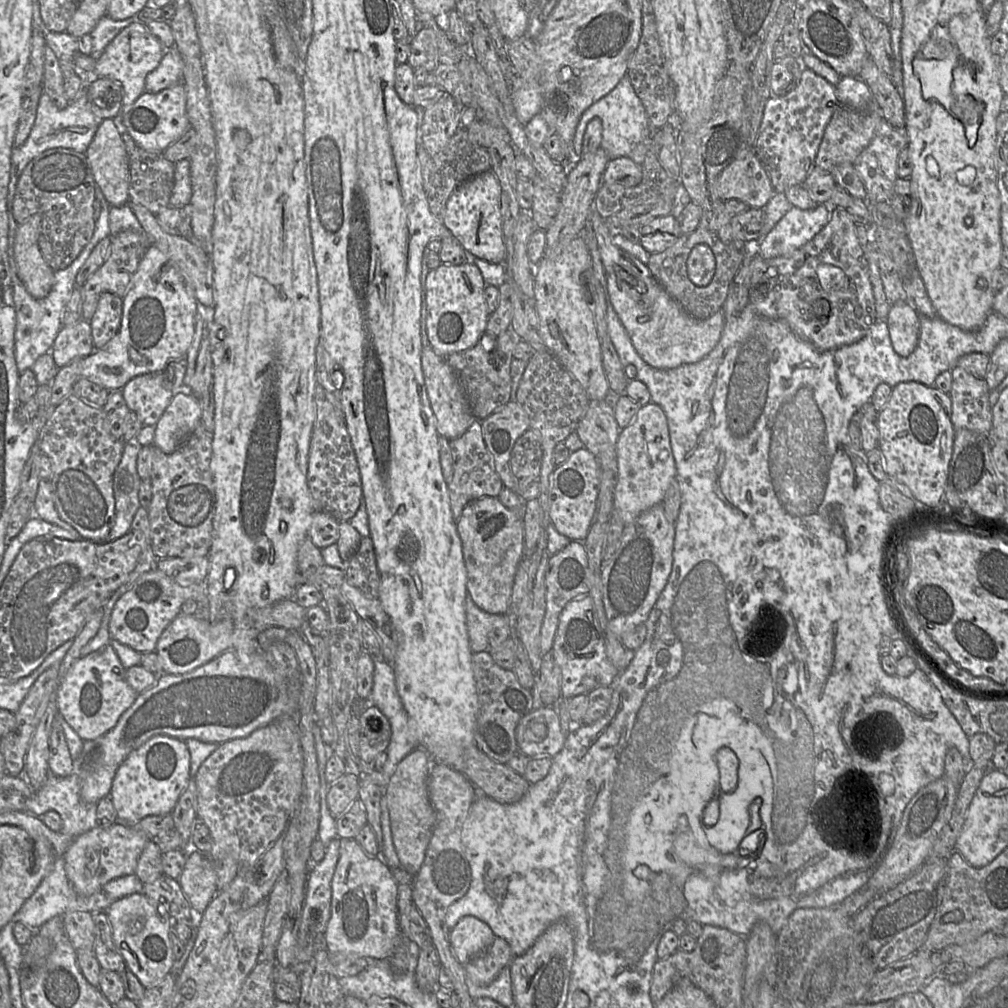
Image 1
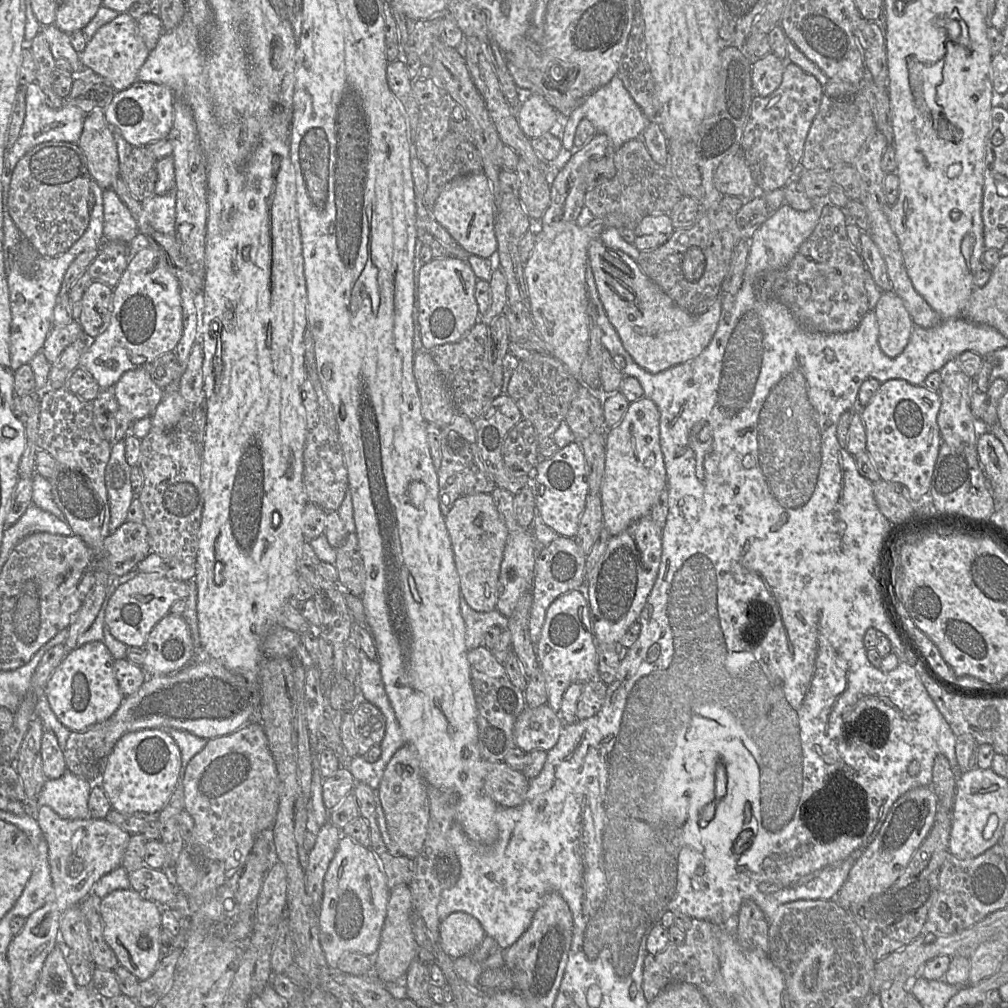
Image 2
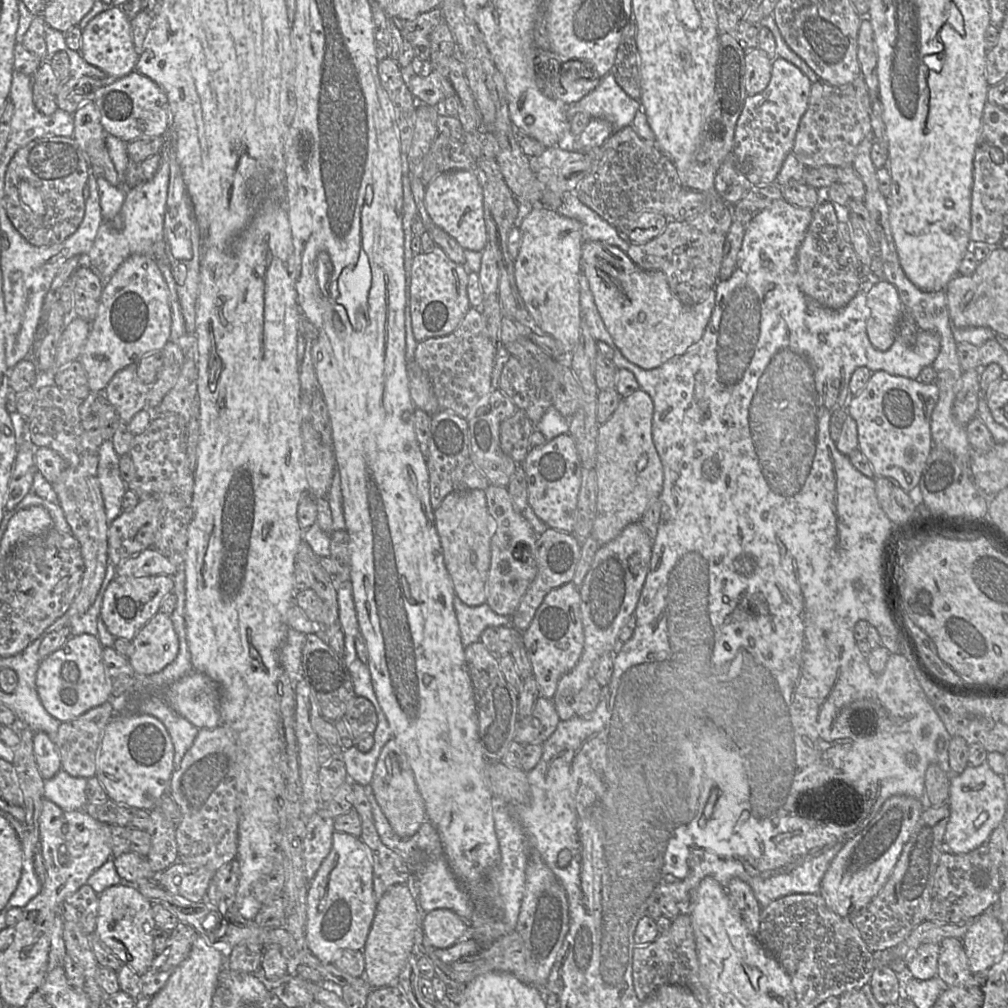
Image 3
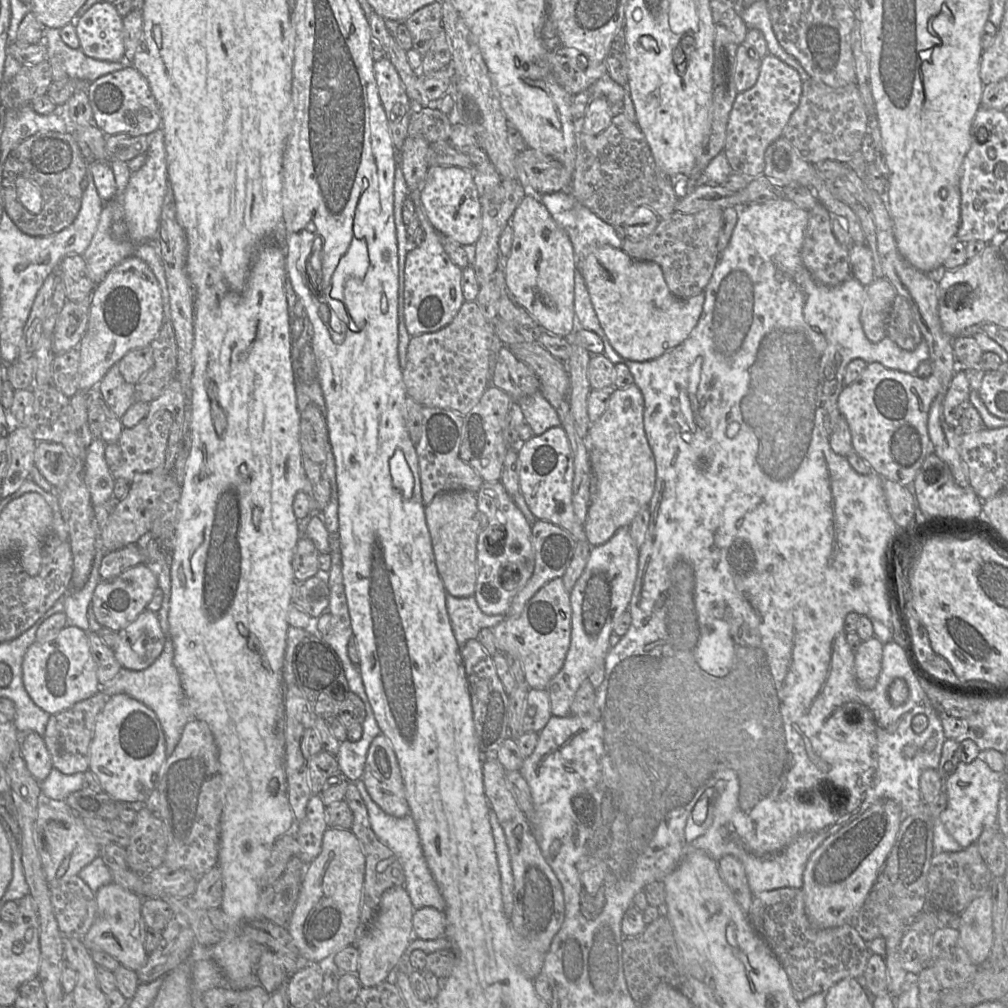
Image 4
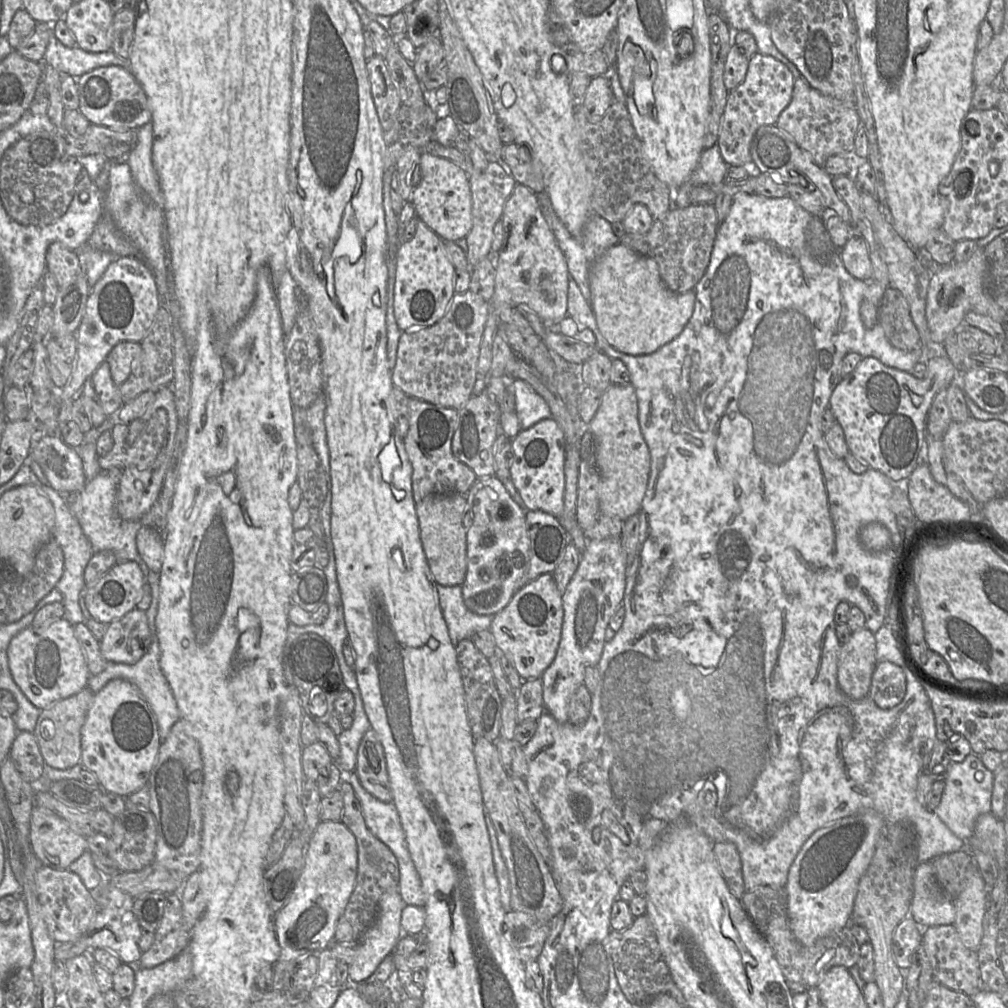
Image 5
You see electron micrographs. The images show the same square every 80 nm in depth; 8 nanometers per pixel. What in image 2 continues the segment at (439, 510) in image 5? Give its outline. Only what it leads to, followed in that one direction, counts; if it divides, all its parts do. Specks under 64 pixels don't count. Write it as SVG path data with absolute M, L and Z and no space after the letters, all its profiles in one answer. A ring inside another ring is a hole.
M477 493L460 497L444 519L460 579L461 595L475 611L496 610L501 590L500 568L508 530L491 494Z

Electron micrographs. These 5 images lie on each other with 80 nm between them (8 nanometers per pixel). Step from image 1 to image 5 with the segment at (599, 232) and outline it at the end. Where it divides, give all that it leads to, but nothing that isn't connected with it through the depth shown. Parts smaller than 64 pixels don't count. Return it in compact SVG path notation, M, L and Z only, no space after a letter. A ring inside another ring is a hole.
M621 241L609 247L590 269L590 304L597 326L607 342L616 350L633 356L648 355L674 340L691 319L695 292L674 293L662 281L656 261L637 253Z

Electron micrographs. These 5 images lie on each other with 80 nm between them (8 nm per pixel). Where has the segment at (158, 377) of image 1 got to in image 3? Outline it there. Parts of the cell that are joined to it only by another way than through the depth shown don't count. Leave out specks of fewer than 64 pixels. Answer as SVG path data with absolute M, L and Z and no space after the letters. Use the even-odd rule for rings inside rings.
M136 365L119 370L103 391L120 419L128 423L136 413L147 408L149 386L137 374Z

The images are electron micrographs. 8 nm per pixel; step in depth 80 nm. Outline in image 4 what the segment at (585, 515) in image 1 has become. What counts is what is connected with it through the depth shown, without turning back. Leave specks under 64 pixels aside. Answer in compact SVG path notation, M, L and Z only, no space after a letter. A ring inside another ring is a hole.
M552 427L523 442L517 457L520 492L534 517L561 527L577 542L586 542L584 526L578 522L573 507L574 457L563 428Z

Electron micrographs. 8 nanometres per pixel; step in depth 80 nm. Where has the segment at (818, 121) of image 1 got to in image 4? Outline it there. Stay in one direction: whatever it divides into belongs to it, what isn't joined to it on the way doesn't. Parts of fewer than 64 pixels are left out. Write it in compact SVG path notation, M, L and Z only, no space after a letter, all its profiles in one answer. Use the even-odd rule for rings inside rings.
M774 56L762 58L755 85L737 94L727 123L723 153L734 173L748 179L763 175L765 151L783 136L784 127L799 105L802 85L803 81L795 69Z

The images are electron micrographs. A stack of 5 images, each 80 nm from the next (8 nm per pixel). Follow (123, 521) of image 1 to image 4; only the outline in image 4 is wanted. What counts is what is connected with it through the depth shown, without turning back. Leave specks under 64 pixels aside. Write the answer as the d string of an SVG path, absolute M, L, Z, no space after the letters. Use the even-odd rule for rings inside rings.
M94 439L87 449L84 463L84 482L94 506L105 506L109 514L117 501L114 497L115 478L105 459L106 442Z

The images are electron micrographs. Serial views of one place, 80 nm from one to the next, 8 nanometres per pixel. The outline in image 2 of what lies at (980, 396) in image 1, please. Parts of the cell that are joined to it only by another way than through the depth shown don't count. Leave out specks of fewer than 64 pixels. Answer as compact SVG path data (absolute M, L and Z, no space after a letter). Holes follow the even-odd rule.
M957 358L948 361L939 372L941 375L941 384L939 388L941 406L937 415L937 424L941 437L952 447L958 447L961 444L976 446L979 434L988 429L983 421L977 419L971 411L971 378L961 370Z

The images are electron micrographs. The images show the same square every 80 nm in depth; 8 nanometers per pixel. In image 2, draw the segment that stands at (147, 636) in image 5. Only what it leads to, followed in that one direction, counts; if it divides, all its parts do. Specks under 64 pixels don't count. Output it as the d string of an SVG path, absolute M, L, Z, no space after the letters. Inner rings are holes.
M168 614L149 634L142 669L148 676L175 673L192 663L197 647L182 615Z

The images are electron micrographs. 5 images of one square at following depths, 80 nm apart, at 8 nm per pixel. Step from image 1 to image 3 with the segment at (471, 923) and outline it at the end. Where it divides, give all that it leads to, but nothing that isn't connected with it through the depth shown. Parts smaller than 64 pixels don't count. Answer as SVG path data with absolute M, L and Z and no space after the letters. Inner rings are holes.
M438 909L424 913L420 929L434 948L448 948L469 935L469 922L453 911Z

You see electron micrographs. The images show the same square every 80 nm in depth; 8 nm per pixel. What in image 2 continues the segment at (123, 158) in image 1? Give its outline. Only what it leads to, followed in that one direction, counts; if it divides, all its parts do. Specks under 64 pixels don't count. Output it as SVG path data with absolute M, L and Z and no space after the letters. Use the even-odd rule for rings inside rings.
M102 109L86 115L78 145L85 154L92 178L103 190L112 189L113 182L120 178L119 157L111 125Z

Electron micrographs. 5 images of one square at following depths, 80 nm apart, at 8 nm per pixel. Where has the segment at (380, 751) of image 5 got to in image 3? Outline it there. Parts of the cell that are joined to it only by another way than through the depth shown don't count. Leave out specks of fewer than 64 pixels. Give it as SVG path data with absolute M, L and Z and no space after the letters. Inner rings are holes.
M393 739L381 749L370 786L393 831L400 838L414 836L427 821L425 803L417 788L412 769L402 748Z

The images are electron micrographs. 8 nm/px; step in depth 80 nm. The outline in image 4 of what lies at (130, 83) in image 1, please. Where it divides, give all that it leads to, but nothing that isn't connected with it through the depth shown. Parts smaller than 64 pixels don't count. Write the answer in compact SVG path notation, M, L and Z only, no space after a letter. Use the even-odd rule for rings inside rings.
M93 4L74 25L85 55L109 62L125 61L123 18L113 4Z

